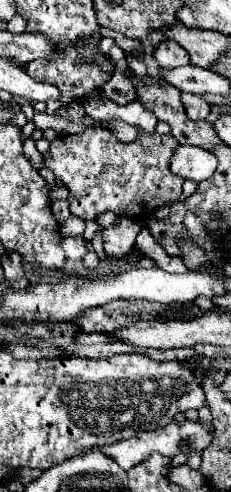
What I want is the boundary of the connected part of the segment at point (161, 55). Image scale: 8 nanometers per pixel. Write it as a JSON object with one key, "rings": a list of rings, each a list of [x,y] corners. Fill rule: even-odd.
{"rings":[[[160,42],[158,48],[154,50],[154,60],[162,68],[180,68],[180,66],[190,64],[188,54],[184,54],[184,50],[176,46],[176,42]]]}

